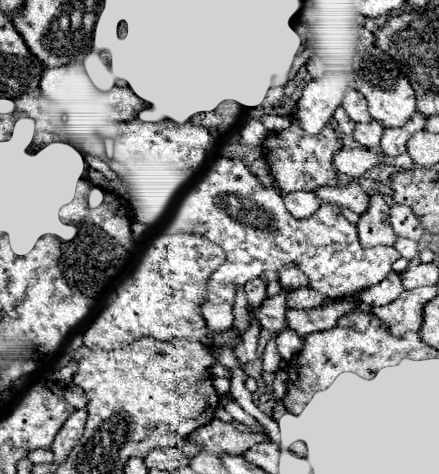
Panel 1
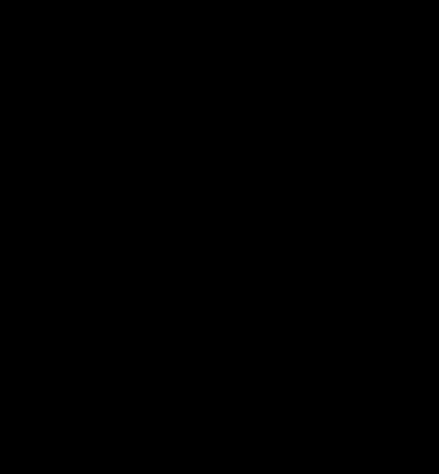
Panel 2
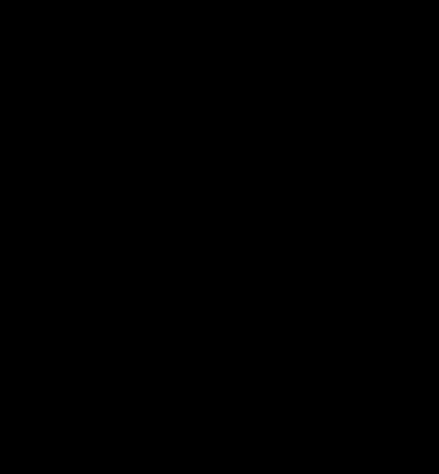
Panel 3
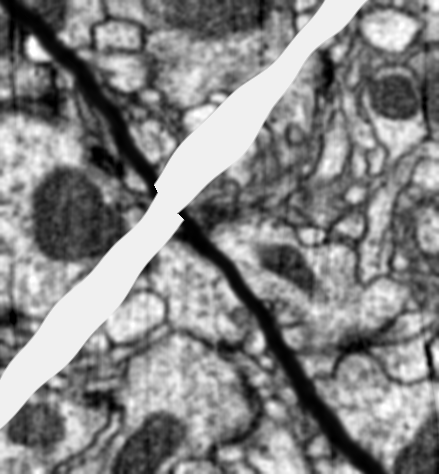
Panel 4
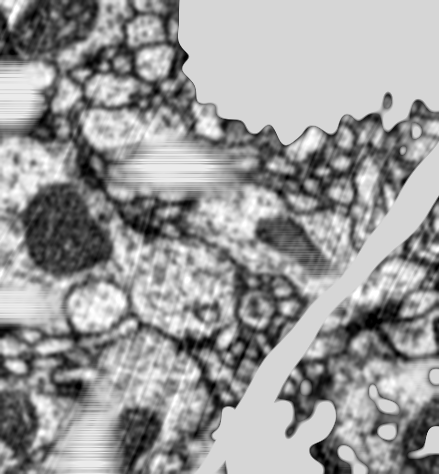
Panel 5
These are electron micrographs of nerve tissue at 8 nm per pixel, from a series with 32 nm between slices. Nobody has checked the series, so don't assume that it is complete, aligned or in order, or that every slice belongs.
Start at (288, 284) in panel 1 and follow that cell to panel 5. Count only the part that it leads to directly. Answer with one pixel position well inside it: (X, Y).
(282, 291)

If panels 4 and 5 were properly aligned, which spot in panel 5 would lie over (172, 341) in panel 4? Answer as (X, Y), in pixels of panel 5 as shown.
(140, 336)

